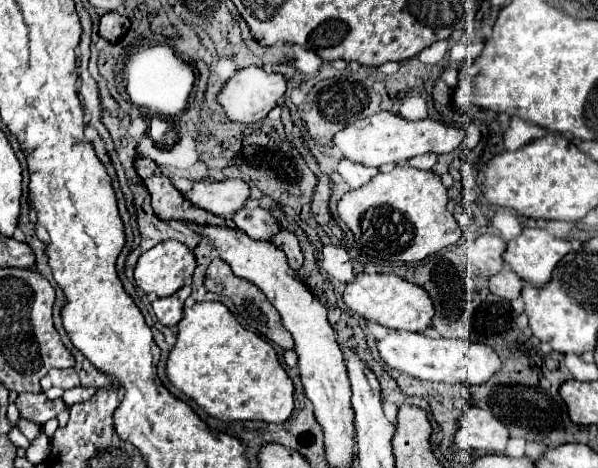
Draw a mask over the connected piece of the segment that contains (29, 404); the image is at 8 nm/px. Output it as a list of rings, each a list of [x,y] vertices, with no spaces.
[[[26,393],[26,395],[20,395],[20,399],[16,399],[16,407],[20,411],[20,417],[42,425],[48,419],[56,417],[66,405],[64,405],[62,399],[50,401],[44,393],[36,393],[36,395]]]

